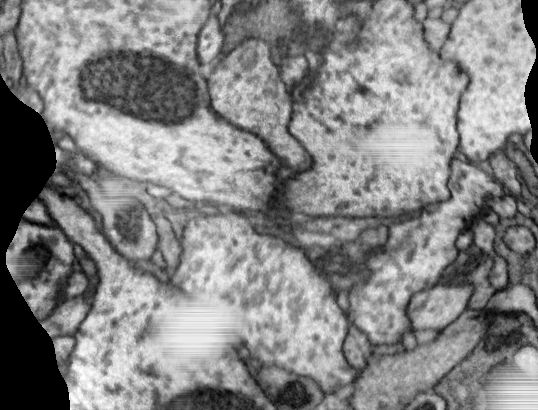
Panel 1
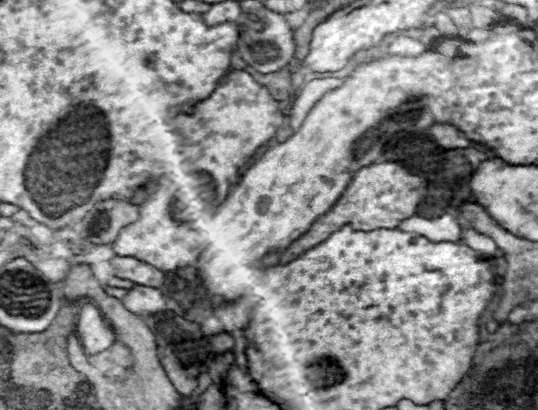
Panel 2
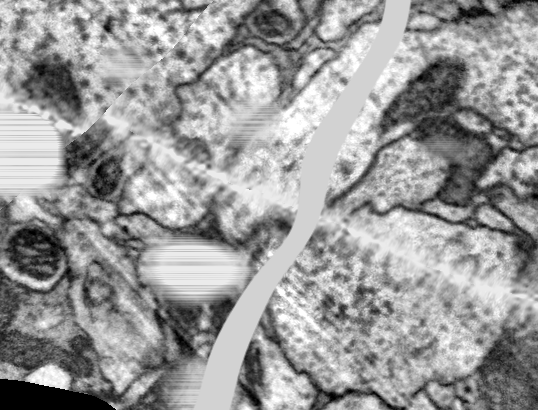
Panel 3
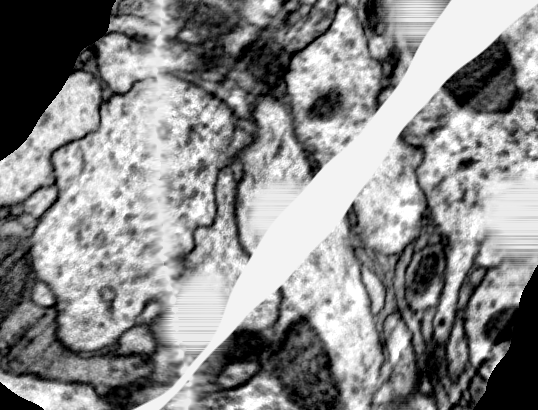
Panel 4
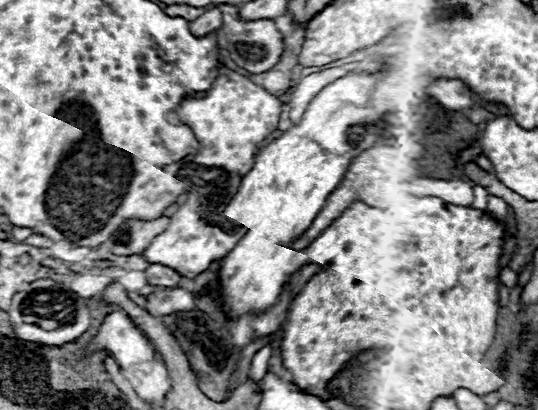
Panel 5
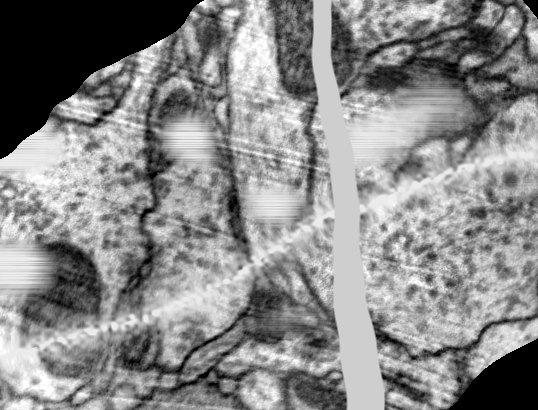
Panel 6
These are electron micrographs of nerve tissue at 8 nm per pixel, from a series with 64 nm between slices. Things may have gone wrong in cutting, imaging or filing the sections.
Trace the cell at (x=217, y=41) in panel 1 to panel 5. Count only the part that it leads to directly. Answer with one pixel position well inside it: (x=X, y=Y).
(x=454, y=94)

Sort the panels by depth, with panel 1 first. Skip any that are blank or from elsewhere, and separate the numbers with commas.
1, 6, 4, 3, 2, 5

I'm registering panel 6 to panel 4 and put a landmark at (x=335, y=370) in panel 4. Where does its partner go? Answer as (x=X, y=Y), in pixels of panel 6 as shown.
(x=278, y=51)

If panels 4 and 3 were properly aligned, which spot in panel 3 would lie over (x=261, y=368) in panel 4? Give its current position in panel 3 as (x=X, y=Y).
(x=459, y=116)

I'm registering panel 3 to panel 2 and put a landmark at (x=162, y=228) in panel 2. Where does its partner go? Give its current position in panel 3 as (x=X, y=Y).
(x=169, y=183)

